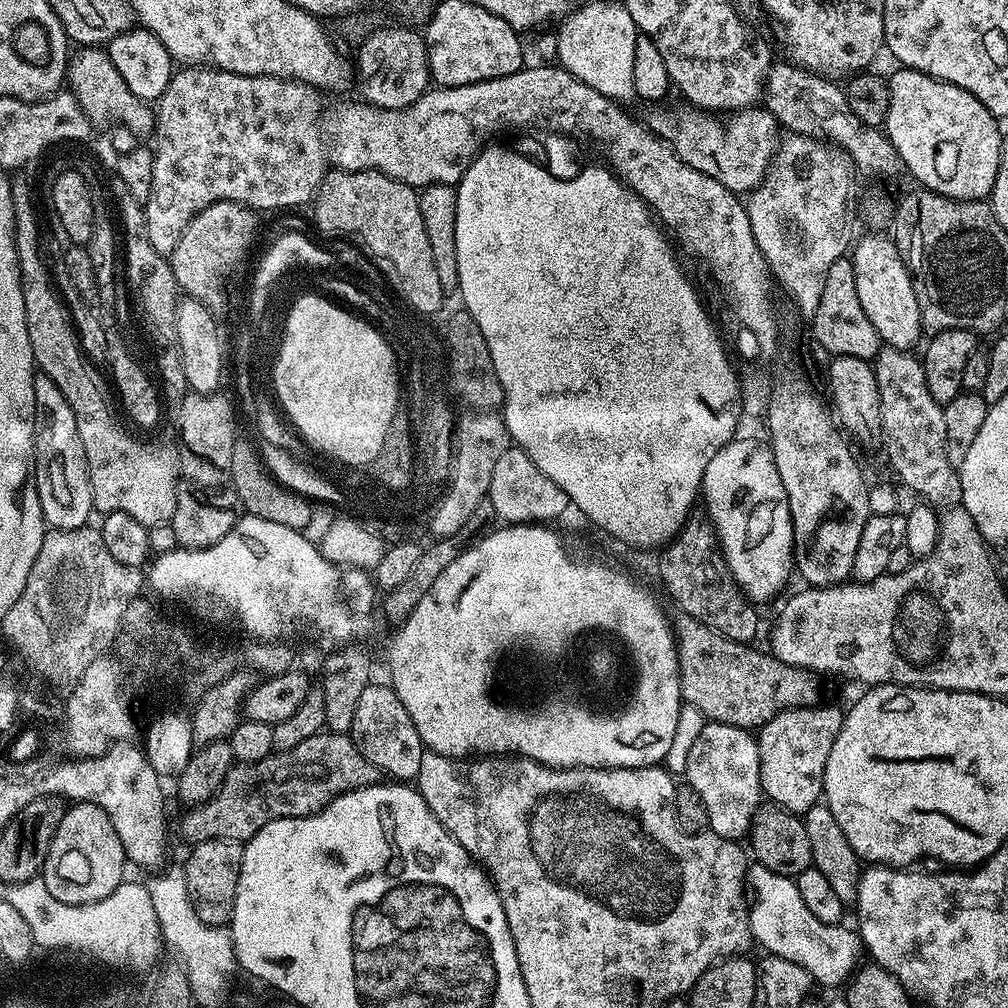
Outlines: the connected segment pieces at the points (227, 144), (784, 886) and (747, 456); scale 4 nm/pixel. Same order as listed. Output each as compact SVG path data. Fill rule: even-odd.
M211 66L177 67L166 90L154 104L154 135L150 140L154 176L150 186L150 198L143 205L148 241L154 246L154 250L161 254L170 254L188 223L206 206L219 200L234 200L253 210L296 208L299 204L311 205L330 168L330 152L326 144L324 148L324 136L320 133L320 111L324 108L324 100L320 96L323 96L321 89L313 88L311 84L304 84L301 80L287 80L281 76L243 76Z
M753 863L746 872L746 884L749 889L752 888L756 893L751 893L750 907L747 909L748 930L753 941L756 940L765 949L767 955L786 958L786 962L798 962L806 974L810 974L817 985L825 984L832 988L835 984L843 985L849 979L854 967L857 965L856 955L862 952L862 941L855 931L852 932L840 924L827 924L818 922L814 914L810 914L810 909L806 907L806 902L802 902L802 894L798 894L798 886L795 879L791 876L774 874L766 866Z
M734 438L714 458L710 458L710 466L704 471L702 485L702 504L708 507L711 527L718 537L722 549L724 563L736 580L736 585L744 591L744 595L753 602L768 600L776 595L794 572L794 545L792 542L792 515L788 509L786 490L782 486L782 478L778 478L778 470L774 466L772 449L767 443L759 444L756 440L740 440Z

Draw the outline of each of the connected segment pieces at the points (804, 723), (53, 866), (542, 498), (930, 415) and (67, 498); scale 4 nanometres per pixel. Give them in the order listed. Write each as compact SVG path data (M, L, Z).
M822 703L809 708L787 708L759 729L760 787L763 795L785 812L802 814L821 803L824 795L826 758L830 758L830 750L844 725L844 712Z
M73 803L71 806L65 807L62 822L58 822L58 830L54 830L50 850L44 859L42 879L46 882L48 893L58 902L93 904L109 896L119 884L125 883L124 864L126 865L126 857L122 850L122 842L118 842L118 834L107 814L93 804Z
M510 446L498 458L494 465L494 474L490 474L490 486L486 497L494 506L497 517L505 525L515 526L518 524L539 524L556 520L564 511L569 511L570 501L566 490L557 486L553 480L546 478L538 466L529 458L528 453Z
M881 347L872 364L872 379L876 382L876 407L880 417L879 443L884 443L884 452L888 455L888 464L896 471L896 476L904 484L909 484L931 507L961 507L962 486L960 473L946 458L946 418L941 404L934 402L926 386L924 365L919 355L911 356L911 351L903 348Z
M37 375L34 382L36 417L34 418L34 446L36 466L34 479L36 493L42 506L45 525L49 529L74 530L89 523L88 515L93 515L92 487L86 462L86 450L82 438L78 438L78 422L74 422L74 410L50 377Z

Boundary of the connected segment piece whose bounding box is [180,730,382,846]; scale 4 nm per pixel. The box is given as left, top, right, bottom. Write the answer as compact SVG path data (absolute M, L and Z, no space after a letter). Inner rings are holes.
M322 730L314 738L306 738L306 742L301 742L299 746L294 746L285 752L273 750L269 756L258 762L233 763L220 789L203 804L187 809L188 813L180 820L180 836L188 846L201 844L207 840L247 842L254 834L258 834L258 830L262 830L262 826L270 822L295 816L313 816L316 812L321 812L334 798L353 792L355 788L365 788L375 784L381 776L379 768L375 768L366 758L362 758L351 735Z

